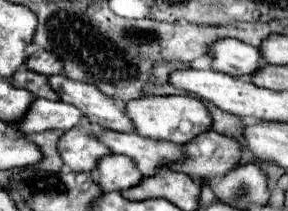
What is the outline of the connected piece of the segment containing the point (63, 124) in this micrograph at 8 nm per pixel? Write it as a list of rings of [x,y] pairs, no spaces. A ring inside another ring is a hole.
[[[36,99],[30,103],[30,109],[26,111],[26,117],[16,125],[22,133],[38,133],[46,129],[62,129],[68,131],[78,125],[82,113],[64,101],[48,101],[48,99]]]

